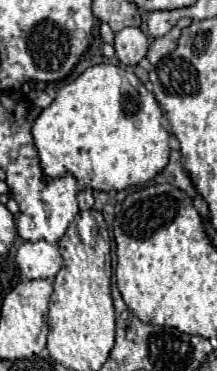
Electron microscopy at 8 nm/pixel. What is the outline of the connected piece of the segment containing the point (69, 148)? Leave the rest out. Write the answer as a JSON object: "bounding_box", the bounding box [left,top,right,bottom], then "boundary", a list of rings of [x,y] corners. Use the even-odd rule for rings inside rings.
{"bounding_box":[33,64,171,209],"boundary":[[[97,64],[87,68],[77,80],[65,84],[49,108],[45,108],[35,120],[33,142],[39,152],[43,174],[49,178],[63,176],[71,172],[82,186],[89,186],[78,194],[79,209],[92,209],[92,190],[109,192],[125,190],[129,186],[141,186],[155,178],[167,164],[171,156],[169,132],[163,126],[163,110],[155,96],[143,86],[143,82],[133,74],[115,64]]]}

